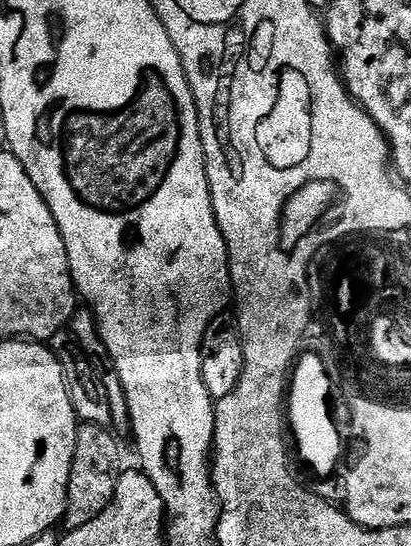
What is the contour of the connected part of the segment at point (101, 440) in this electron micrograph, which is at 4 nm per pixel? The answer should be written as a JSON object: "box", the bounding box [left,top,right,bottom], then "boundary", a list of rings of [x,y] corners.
{"box":[63,423,121,530],"boundary":[[[82,423],[78,427],[75,458],[71,466],[71,478],[63,517],[66,529],[72,530],[79,526],[87,526],[87,522],[91,522],[91,518],[103,514],[103,510],[111,502],[119,475],[117,463],[121,460],[121,452],[117,449],[116,438],[118,439],[109,428],[101,428],[98,424]]]}

